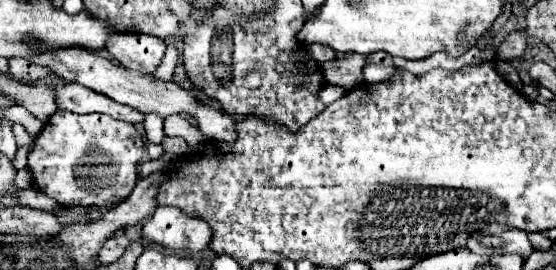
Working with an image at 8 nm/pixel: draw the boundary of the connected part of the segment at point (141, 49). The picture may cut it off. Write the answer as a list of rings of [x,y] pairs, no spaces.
[[[113,34],[107,40],[105,50],[119,66],[127,70],[135,70],[139,74],[155,74],[157,66],[165,56],[167,46],[157,36]]]

